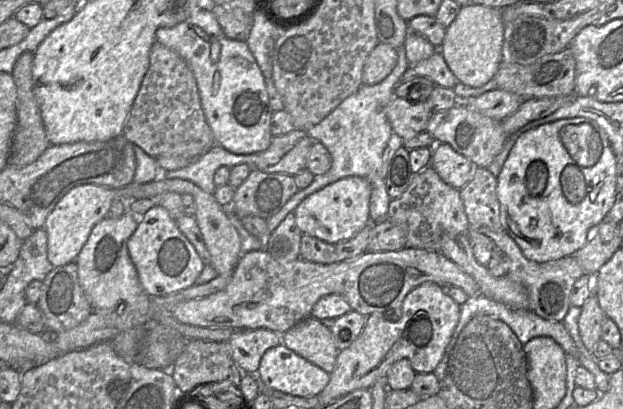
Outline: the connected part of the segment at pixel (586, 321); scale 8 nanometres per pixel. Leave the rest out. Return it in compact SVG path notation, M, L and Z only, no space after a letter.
M592 293L581 307L578 319L579 334L586 350L589 352L592 352L601 340L602 323L606 317L596 295Z

